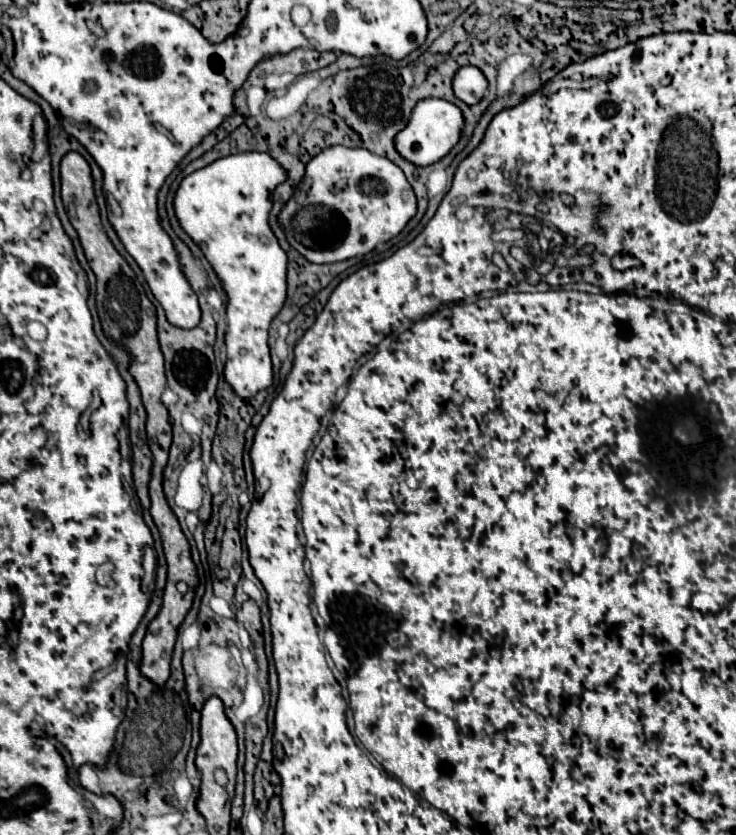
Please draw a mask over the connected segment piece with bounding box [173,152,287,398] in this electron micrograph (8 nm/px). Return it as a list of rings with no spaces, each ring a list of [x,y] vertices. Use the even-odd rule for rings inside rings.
[[[241,152],[241,154],[219,158],[213,164],[185,176],[173,200],[175,216],[181,228],[191,236],[195,244],[199,244],[199,248],[203,250],[207,262],[213,266],[227,294],[227,332],[225,332],[227,362],[223,368],[223,376],[239,398],[253,398],[259,390],[269,388],[273,382],[267,330],[271,320],[277,316],[277,312],[285,302],[287,256],[267,224],[267,214],[271,210],[271,200],[267,198],[267,194],[271,194],[273,188],[283,180],[285,180],[285,170],[269,154]]]

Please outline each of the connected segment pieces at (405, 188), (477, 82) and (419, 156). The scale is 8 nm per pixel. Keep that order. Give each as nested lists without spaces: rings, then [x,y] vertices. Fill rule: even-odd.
[[[329,146],[317,156],[313,156],[305,166],[305,176],[295,188],[293,198],[279,212],[279,224],[284,229],[286,239],[305,260],[313,264],[331,264],[341,262],[359,254],[371,252],[381,240],[387,242],[397,236],[405,224],[415,216],[417,200],[404,172],[391,160],[377,156],[365,148],[347,148],[347,146]],[[303,204],[329,204],[339,208],[339,212],[349,220],[349,236],[345,244],[333,249],[309,250],[296,240],[292,218]]]
[[[463,66],[453,76],[453,94],[465,104],[477,104],[487,90],[487,80],[479,68]]]
[[[423,98],[415,104],[407,126],[395,134],[395,150],[415,166],[431,166],[441,160],[461,138],[461,110],[441,98]]]

